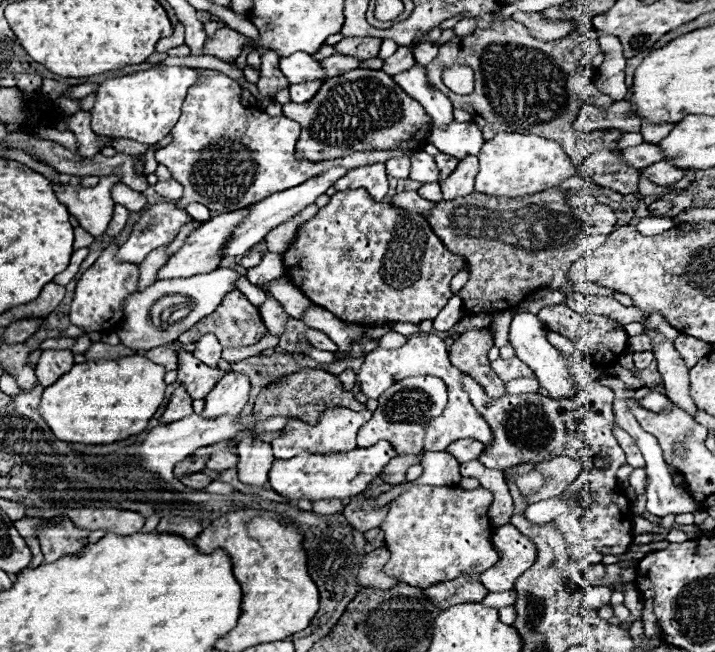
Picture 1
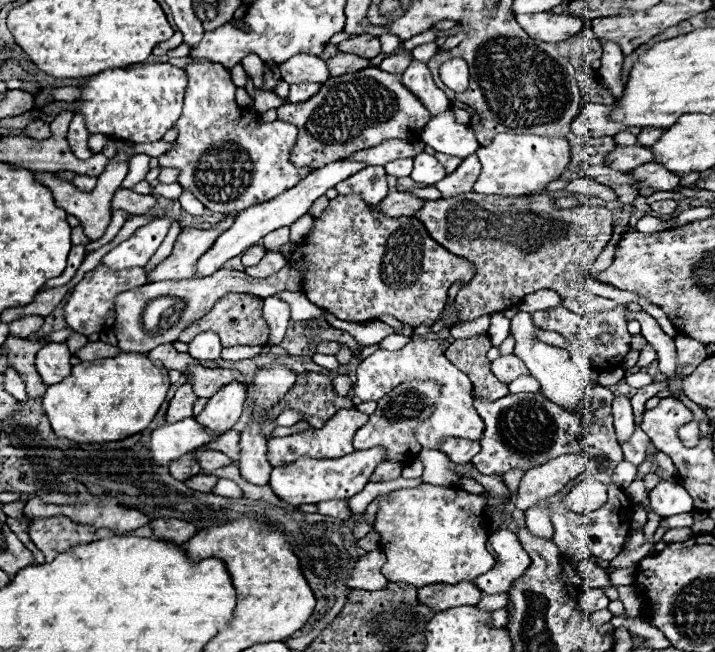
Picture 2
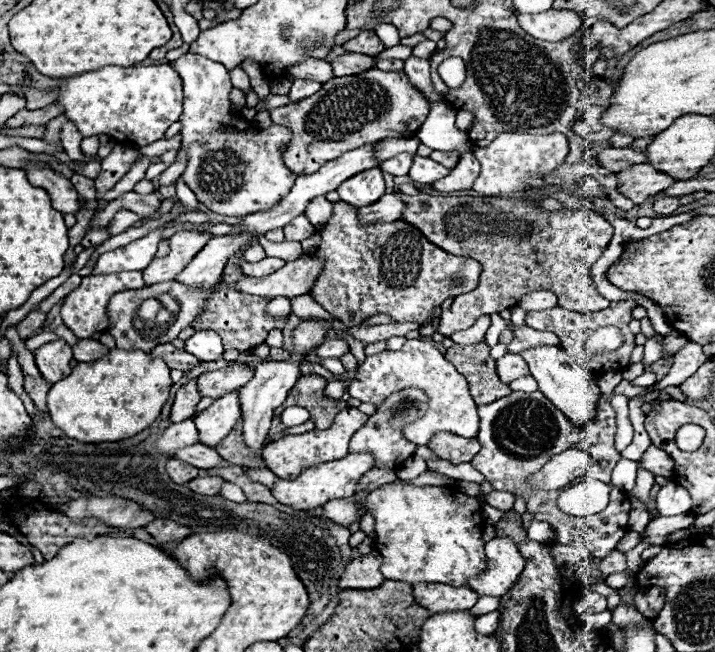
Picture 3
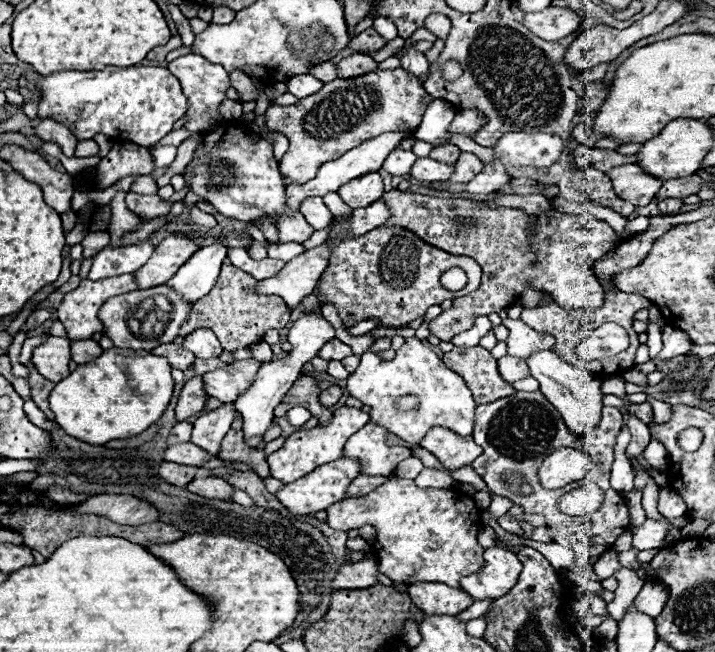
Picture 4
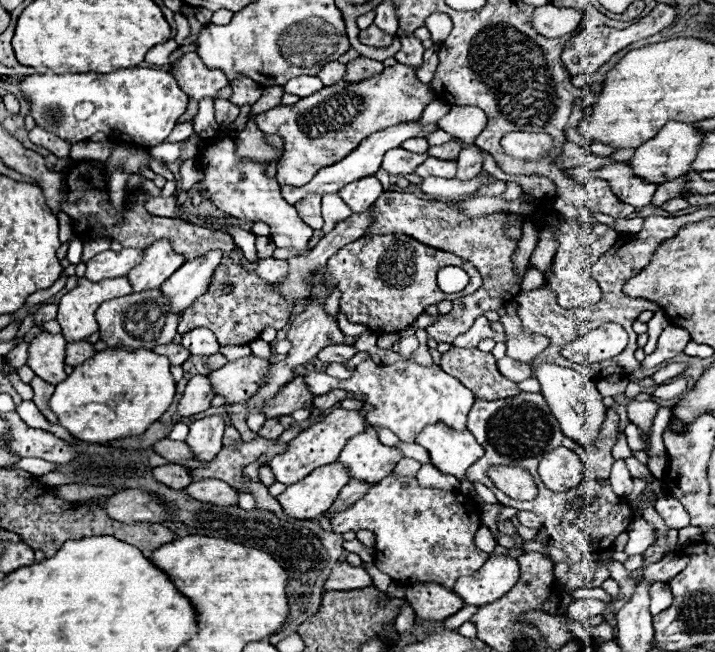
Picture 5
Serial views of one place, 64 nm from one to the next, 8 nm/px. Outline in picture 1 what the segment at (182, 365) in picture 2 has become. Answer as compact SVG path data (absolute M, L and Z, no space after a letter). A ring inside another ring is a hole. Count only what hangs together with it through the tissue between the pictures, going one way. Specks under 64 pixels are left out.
M164 344L162 348L152 348L146 352L146 358L150 358L156 364L162 364L166 370L178 370L178 354L174 350L174 344Z

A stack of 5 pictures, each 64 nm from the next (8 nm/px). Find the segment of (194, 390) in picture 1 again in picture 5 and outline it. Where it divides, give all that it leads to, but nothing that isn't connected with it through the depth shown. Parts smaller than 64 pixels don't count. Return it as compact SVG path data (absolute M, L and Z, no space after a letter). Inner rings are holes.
M256 356L228 362L226 366L208 374L212 390L214 394L224 396L228 404L242 402L256 392L268 366L270 366L268 360Z

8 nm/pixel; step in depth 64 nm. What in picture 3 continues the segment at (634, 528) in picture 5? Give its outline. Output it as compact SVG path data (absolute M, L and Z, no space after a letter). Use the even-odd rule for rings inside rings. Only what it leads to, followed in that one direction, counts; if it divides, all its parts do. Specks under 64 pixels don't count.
M682 514L682 516L660 516L649 522L642 538L649 546L666 544L666 537L674 530L682 530L694 524L694 516L692 514Z

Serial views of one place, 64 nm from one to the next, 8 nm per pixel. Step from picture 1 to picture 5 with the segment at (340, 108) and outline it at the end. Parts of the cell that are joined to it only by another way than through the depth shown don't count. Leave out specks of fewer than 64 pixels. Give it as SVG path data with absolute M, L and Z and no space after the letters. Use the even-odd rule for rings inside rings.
M396 64L368 80L354 84L340 80L292 106L276 106L252 118L262 132L278 134L286 140L286 150L278 160L276 174L280 186L304 186L318 174L320 168L342 160L366 136L394 124L420 120L422 110L432 100L436 100L434 92L430 92L428 84L422 84L416 78L414 68Z

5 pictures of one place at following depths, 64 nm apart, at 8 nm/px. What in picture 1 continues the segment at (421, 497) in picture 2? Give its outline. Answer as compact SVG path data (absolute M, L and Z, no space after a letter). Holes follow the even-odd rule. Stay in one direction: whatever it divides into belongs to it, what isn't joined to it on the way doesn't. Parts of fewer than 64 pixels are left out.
M414 486L406 490L390 502L390 512L380 524L386 534L386 546L392 552L392 558L388 560L384 572L410 586L428 588L430 584L440 584L442 580L454 580L454 576L462 572L482 574L484 570L492 568L492 564L498 562L498 552L490 542L492 524L488 518L488 506L492 504L492 500L494 496L486 488L464 490L460 486Z

